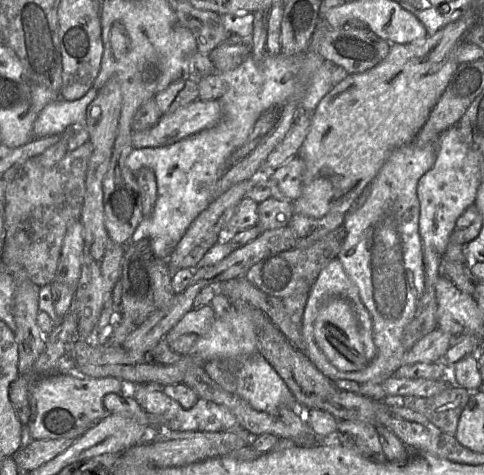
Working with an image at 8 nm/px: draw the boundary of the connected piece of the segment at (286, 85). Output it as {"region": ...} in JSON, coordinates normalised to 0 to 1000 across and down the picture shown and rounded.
{"region":[[[576,112],[572,116],[556,116],[548,114],[548,118],[537,126],[529,128],[519,116],[512,118],[490,143],[459,152],[455,154],[457,166],[465,173],[469,181],[469,189],[465,198],[452,208],[457,227],[459,227],[459,244],[455,255],[438,269],[417,274],[401,284],[395,284],[374,297],[368,297],[355,305],[337,307],[337,309],[324,309],[324,312],[295,312],[295,314],[277,314],[271,324],[267,326],[260,347],[262,352],[281,366],[289,356],[293,354],[310,354],[318,360],[324,381],[324,394],[326,394],[326,413],[320,427],[318,444],[310,457],[295,457],[295,463],[287,472],[287,476],[281,480],[281,484],[275,491],[271,509],[283,512],[281,507],[291,507],[295,503],[306,501],[310,505],[310,520],[314,526],[314,533],[320,541],[329,541],[339,545],[343,552],[353,543],[353,537],[397,472],[397,467],[415,451],[417,444],[421,444],[430,432],[444,419],[442,406],[444,406],[444,389],[452,381],[452,377],[461,371],[461,366],[471,356],[471,335],[475,333],[477,324],[496,309],[510,293],[512,284],[517,282],[527,257],[537,246],[537,242],[548,236],[554,229],[560,227],[581,227],[585,219],[589,219],[589,213],[593,206],[605,198],[610,192],[610,175],[616,171],[616,158],[620,154],[622,135],[624,135],[626,116],[589,116],[585,112]]]}

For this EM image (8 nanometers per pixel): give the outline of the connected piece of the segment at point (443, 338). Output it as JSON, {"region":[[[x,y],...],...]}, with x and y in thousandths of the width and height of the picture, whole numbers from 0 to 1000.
{"region":[[[901,691],[866,716],[847,737],[839,739],[831,766],[903,762],[915,752],[938,712],[909,691]]]}

